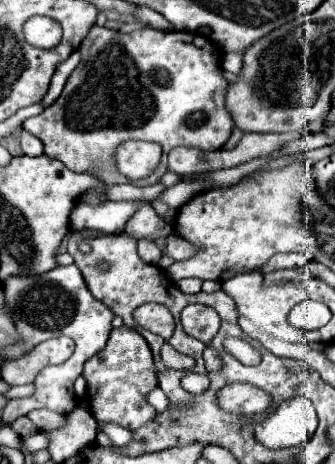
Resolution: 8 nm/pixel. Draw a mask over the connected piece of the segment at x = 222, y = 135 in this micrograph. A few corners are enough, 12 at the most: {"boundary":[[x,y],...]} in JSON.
{"boundary":[[94,26],[58,100],[46,156],[126,182],[102,146],[220,150],[222,52],[196,32]]}

